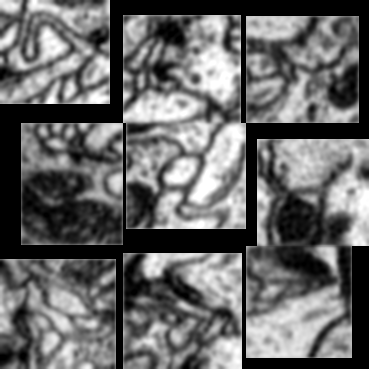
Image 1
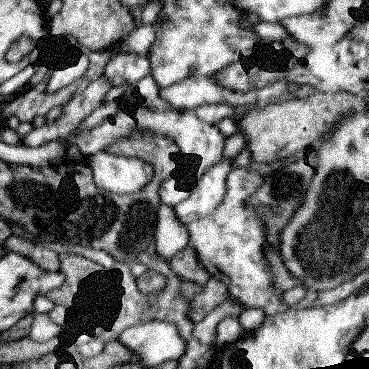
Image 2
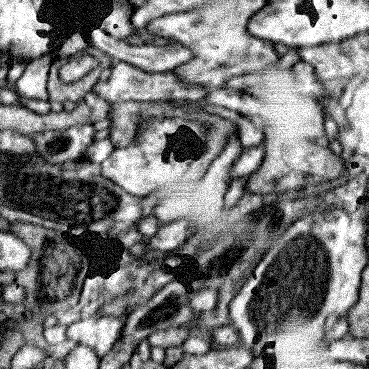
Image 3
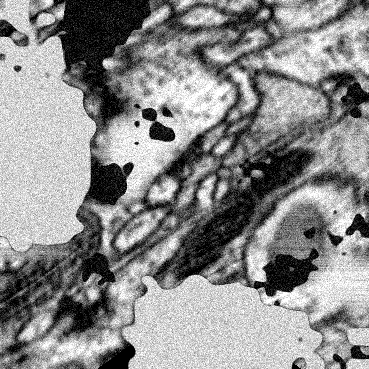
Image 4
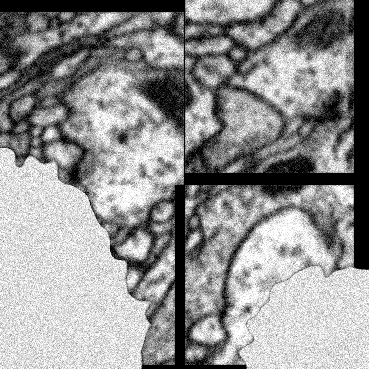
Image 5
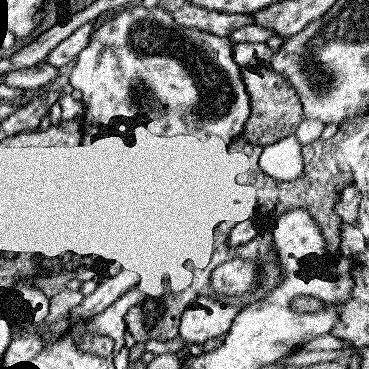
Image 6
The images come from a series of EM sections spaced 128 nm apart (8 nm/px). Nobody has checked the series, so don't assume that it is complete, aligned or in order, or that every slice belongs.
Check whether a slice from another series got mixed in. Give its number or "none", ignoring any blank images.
none

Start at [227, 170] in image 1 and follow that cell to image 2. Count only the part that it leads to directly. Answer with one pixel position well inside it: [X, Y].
[212, 188]

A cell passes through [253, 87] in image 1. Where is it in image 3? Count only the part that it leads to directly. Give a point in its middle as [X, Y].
[251, 82]

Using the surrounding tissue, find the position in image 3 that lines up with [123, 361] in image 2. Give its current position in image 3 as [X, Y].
[88, 351]

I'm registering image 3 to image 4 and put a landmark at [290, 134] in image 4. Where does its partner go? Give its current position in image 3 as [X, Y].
[283, 179]

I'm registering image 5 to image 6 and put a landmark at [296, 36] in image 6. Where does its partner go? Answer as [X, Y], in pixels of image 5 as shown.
[253, 49]

